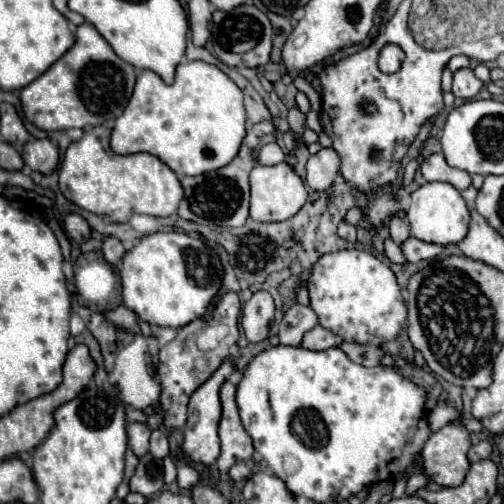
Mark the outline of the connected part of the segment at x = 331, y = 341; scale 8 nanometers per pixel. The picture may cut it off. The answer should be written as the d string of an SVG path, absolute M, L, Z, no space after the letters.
M320 325L310 329L302 339L302 347L312 349L312 351L324 351L324 349L330 349L331 347L338 347L340 343L342 343L342 337L338 337L336 333L328 331Z

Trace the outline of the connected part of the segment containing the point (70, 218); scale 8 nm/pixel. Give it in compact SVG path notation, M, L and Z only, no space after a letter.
M76 213L66 215L64 229L66 229L68 237L74 239L74 241L78 241L78 243L82 243L82 241L86 241L90 237L90 227L88 227L86 219L80 217L80 215L76 215Z

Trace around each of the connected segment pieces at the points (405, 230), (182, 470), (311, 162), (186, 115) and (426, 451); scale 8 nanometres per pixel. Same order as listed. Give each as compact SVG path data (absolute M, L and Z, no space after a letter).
M394 215L394 217L390 219L390 237L396 241L396 245L400 245L404 239L410 237L410 227L408 227L408 223L406 223L402 217L398 217L398 215Z
M176 461L176 467L178 467L178 479L176 479L176 481L178 481L180 487L188 489L188 487L192 487L192 485L198 483L200 475L198 475L198 471L194 469L192 463L188 463L188 461Z
M322 147L316 155L310 155L306 163L306 183L316 191L332 187L334 177L340 169L340 157L332 147Z
M182 61L176 67L176 77L172 85L166 85L154 71L142 71L136 79L136 87L128 107L116 119L110 147L118 155L150 153L162 159L178 175L202 175L228 165L246 135L246 111L242 105L242 91L224 75L216 65L204 61Z
M446 425L432 433L422 447L424 475L442 487L458 487L470 467L466 457L470 435L462 425Z

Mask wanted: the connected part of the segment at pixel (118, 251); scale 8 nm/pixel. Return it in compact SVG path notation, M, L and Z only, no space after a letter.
M106 237L106 239L104 239L104 245L102 245L102 253L104 253L104 259L106 259L108 263L118 265L120 259L122 259L122 255L126 253L126 249L124 249L124 245L122 245L120 239L116 239L116 237Z

